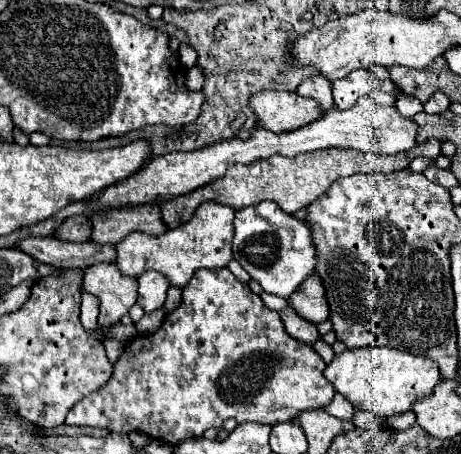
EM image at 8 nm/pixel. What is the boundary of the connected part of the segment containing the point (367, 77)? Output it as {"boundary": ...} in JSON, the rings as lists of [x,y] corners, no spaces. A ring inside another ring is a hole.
{"boundary":[[[356,70],[354,74],[340,78],[340,80],[332,80],[332,94],[334,94],[334,104],[342,110],[348,110],[356,104],[358,98],[366,96],[372,88],[380,88],[392,96],[398,96],[398,88],[394,86],[394,82],[382,82],[376,80],[372,76],[370,70]]]}

